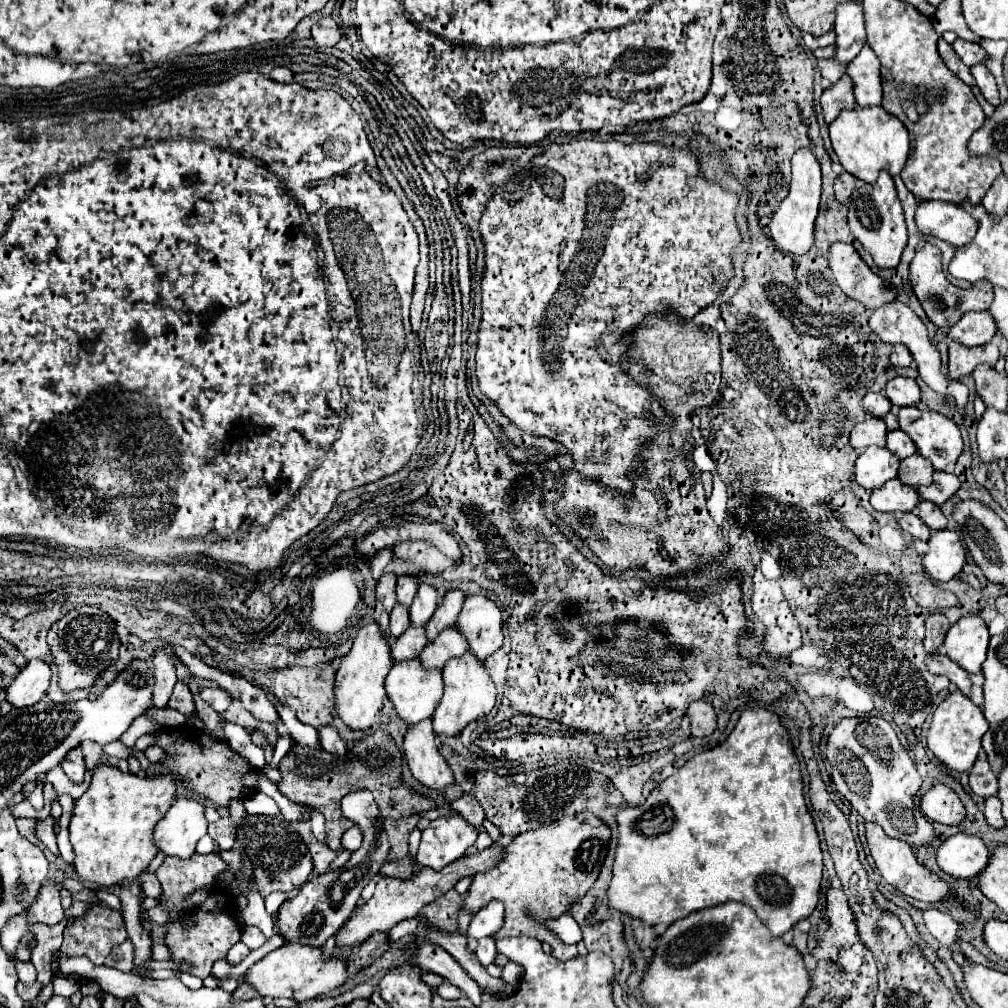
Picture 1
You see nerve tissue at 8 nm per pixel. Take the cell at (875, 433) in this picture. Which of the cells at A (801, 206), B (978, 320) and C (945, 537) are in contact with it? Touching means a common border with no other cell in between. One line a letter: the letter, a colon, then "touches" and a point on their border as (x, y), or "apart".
A: apart
B: apart
C: apart

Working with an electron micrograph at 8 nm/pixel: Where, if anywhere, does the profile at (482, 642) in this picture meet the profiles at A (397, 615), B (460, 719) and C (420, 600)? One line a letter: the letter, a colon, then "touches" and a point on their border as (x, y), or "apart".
A: apart
B: touches (475, 655)
C: apart

